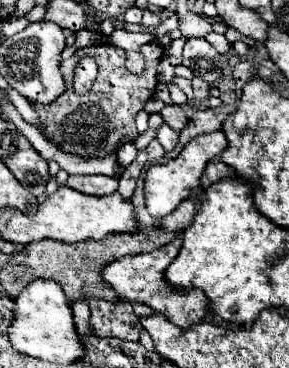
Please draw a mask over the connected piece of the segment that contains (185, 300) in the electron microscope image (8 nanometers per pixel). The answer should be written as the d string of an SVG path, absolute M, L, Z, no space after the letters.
M175 238L169 242L169 252L167 248L159 248L157 252L147 252L147 254L137 254L137 256L127 256L113 260L101 270L103 282L107 282L119 300L129 300L129 302L143 302L151 306L155 312L163 314L167 320L171 320L179 328L189 328L193 324L199 324L205 314L207 314L207 298L203 296L201 290L189 290L189 292L179 292L171 290L169 284L163 280L163 272L177 258L181 250L181 238Z

